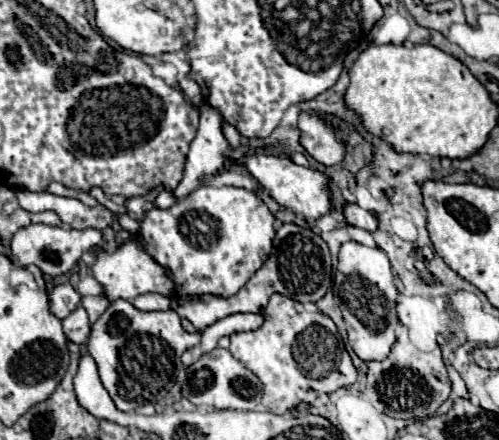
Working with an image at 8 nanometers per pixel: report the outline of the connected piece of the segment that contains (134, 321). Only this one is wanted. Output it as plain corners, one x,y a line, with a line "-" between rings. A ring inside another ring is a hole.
118,299
92,325
86,349
96,361
100,381
114,405
122,411
136,411
144,401
154,401
156,395
162,395
164,401
174,385
172,373
182,363
182,353
198,343
198,333
190,335
176,311
140,311
130,301

